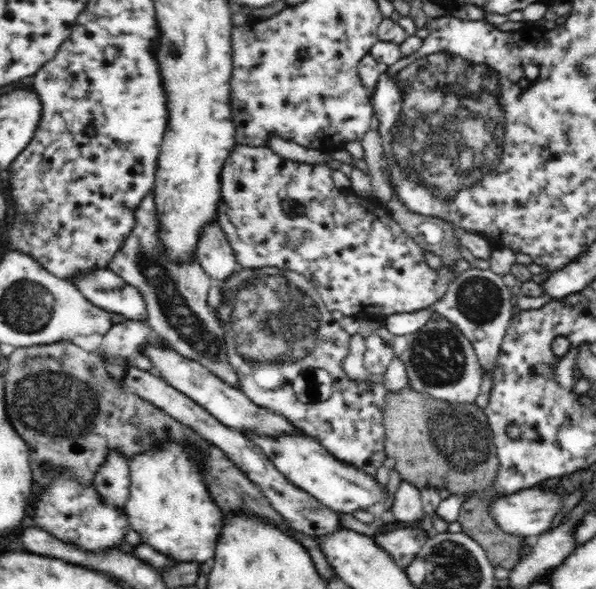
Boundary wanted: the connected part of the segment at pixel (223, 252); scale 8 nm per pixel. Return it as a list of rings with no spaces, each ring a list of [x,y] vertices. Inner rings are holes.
[[[217,218],[203,227],[195,253],[200,266],[215,281],[225,282],[231,273],[239,269],[233,248],[219,227]]]

